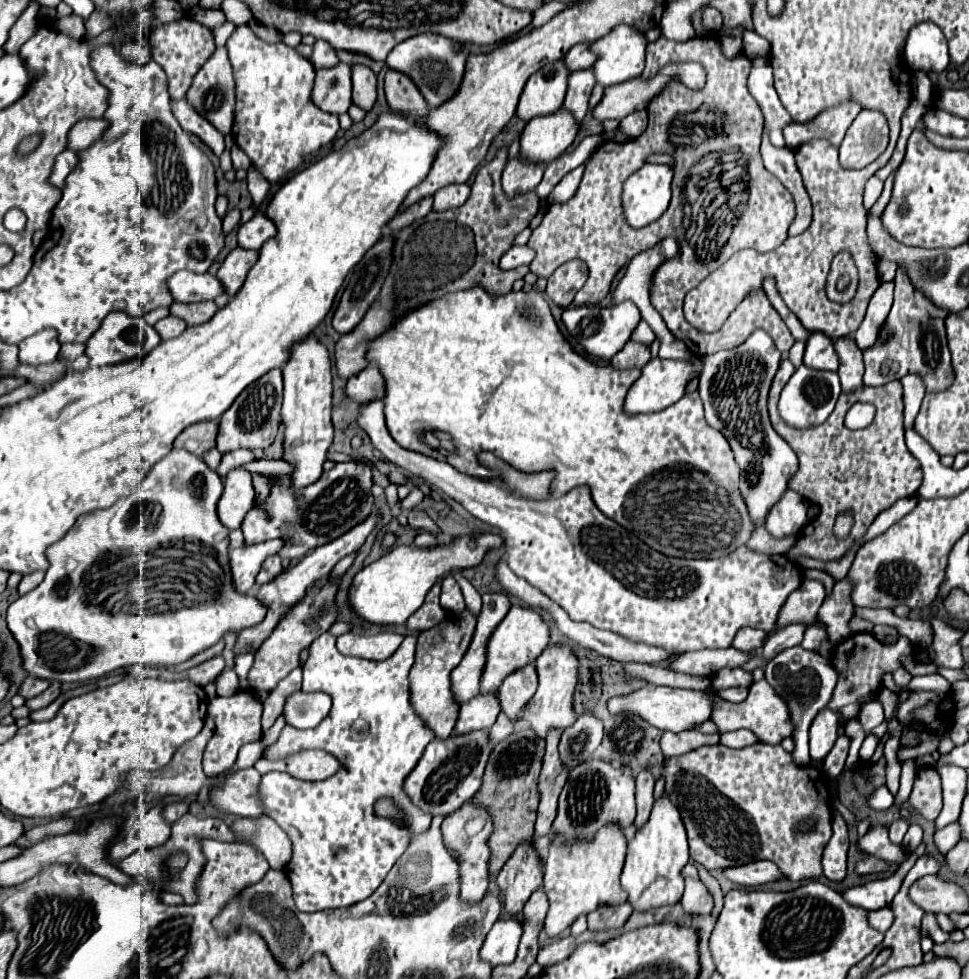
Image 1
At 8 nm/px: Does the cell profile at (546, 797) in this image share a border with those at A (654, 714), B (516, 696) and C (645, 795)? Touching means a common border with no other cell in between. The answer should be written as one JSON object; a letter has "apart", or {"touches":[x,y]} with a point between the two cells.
{"A":"apart","B":"apart","C":"apart"}

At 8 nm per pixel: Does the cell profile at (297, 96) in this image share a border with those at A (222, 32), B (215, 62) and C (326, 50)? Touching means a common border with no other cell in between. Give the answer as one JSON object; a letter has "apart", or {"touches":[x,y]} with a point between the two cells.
{"A":{"touches":[229,36]},"B":{"touches":[234,86]},"C":{"touches":[311,64]}}

